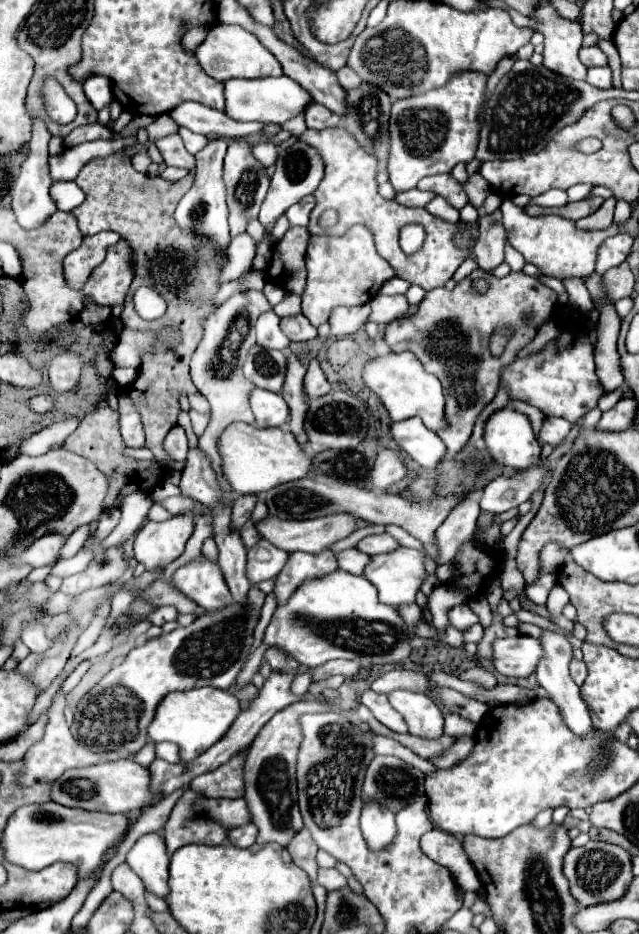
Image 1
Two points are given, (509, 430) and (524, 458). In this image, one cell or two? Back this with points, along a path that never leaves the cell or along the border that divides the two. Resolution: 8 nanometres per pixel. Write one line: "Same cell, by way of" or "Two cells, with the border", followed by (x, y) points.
Same cell, by way of (518, 444)

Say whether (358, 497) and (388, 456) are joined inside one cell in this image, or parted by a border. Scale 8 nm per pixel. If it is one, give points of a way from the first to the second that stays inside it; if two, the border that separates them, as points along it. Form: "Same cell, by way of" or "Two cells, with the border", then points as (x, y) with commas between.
Two cells, with the border (369, 487), (373, 490), (377, 490), (378, 492), (385, 492)

